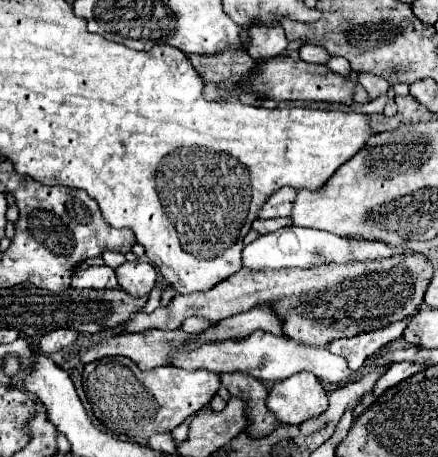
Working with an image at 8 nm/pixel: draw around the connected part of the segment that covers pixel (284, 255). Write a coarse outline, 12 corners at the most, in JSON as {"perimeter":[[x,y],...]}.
{"perimeter":[[285,227],[243,249],[247,269],[313,267],[409,253]]}

